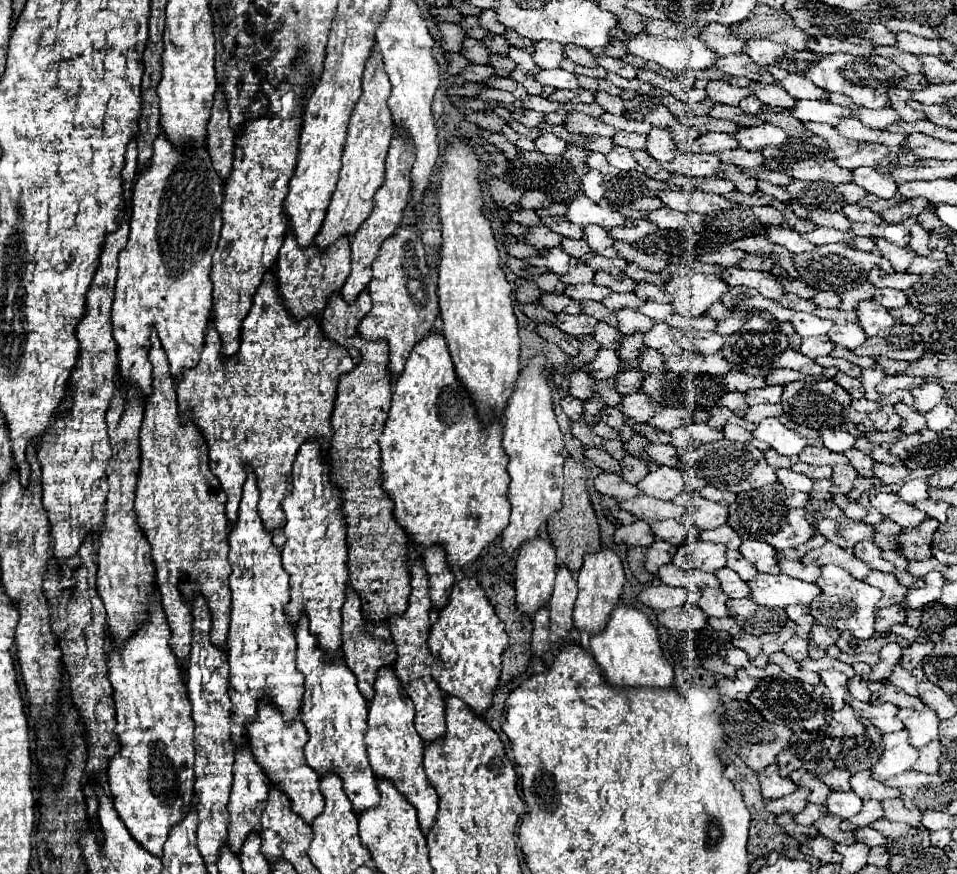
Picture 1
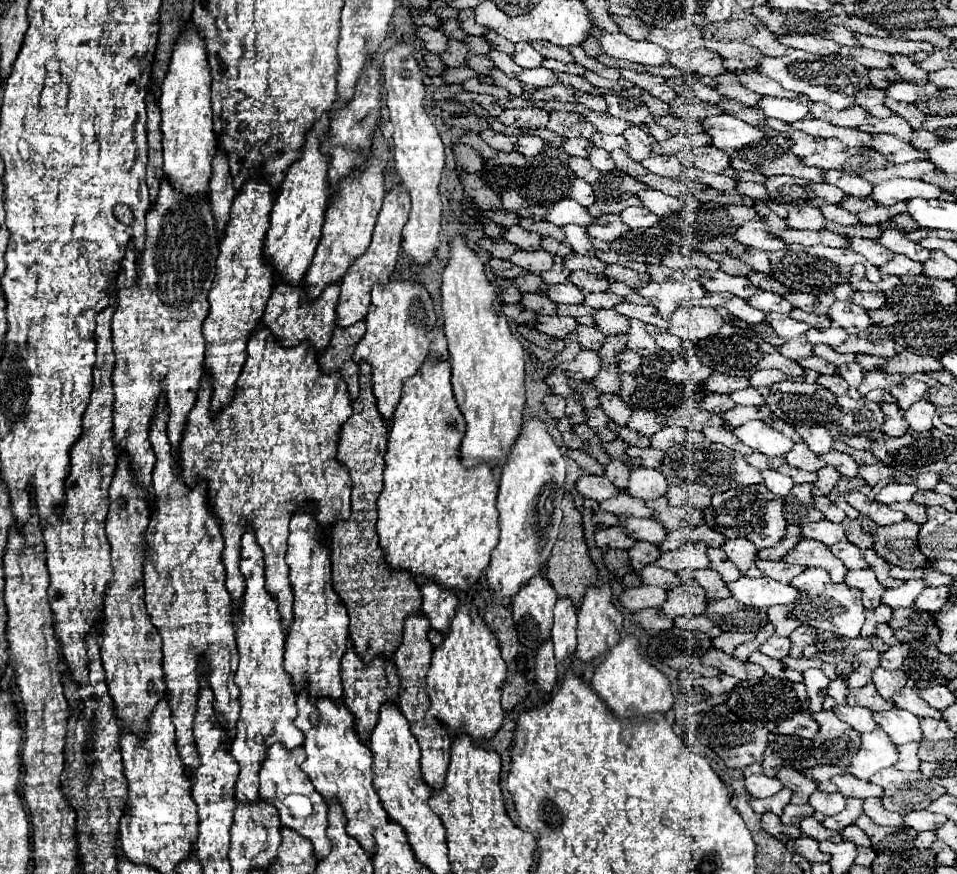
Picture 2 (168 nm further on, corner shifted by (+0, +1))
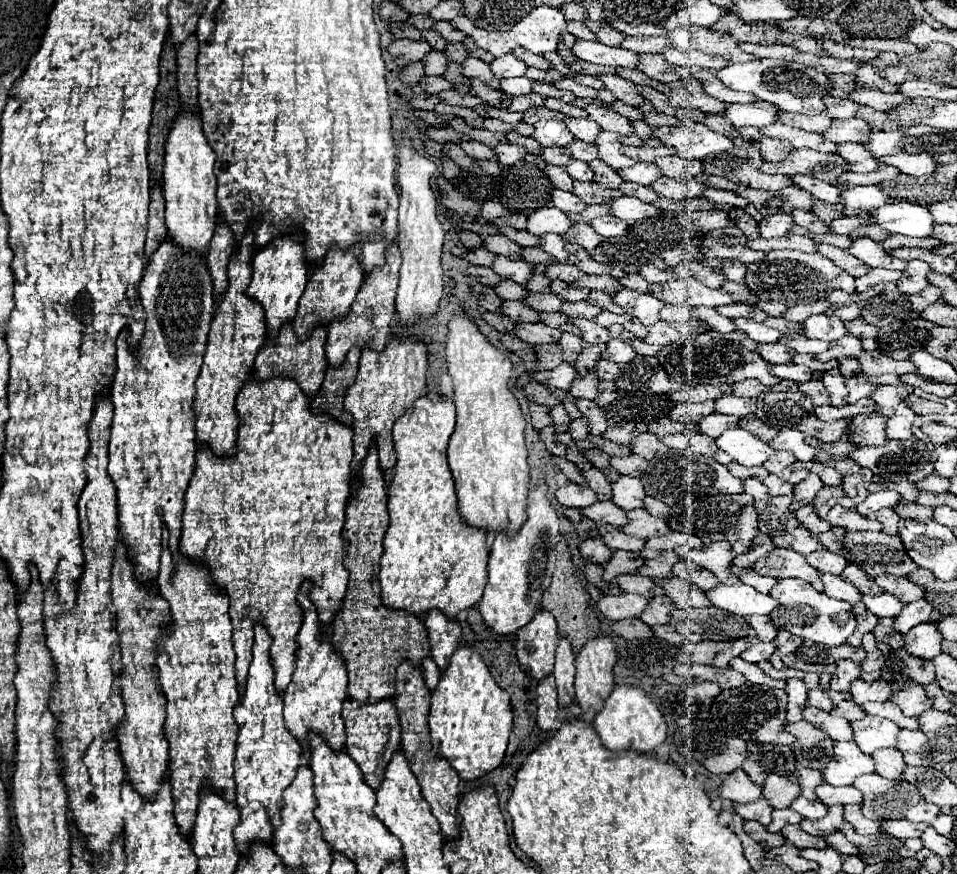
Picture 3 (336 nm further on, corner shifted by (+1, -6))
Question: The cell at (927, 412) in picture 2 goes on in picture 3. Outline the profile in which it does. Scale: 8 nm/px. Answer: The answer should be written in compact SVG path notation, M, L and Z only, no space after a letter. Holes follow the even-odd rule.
M899 404L895 408L895 414L887 420L887 438L893 438L893 440L913 438L913 420L915 418L917 418L917 414L907 404Z

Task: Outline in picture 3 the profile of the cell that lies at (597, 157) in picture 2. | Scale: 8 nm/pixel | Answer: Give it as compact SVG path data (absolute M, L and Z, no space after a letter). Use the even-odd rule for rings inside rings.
M573 160L569 166L567 166L567 172L571 174L573 180L583 180L583 182L591 182L595 178L595 172L591 170L591 166L583 160Z

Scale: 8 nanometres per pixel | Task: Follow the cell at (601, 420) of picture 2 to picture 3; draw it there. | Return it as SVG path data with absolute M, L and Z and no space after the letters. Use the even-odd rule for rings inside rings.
M579 418L579 420L573 420L571 426L569 426L569 432L573 436L575 442L581 442L581 440L587 440L591 434L589 434L589 426L587 426L587 418Z

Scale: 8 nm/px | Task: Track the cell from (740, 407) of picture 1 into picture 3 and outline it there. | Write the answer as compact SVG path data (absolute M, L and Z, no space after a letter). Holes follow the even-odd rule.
M715 402L676 403L669 413L669 417L687 424L699 424L705 416L715 414Z

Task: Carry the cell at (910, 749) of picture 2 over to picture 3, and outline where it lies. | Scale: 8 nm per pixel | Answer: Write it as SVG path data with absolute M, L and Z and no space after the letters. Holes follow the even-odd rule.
M887 748L887 750L877 750L871 754L877 760L875 772L883 778L901 778L905 770L905 760L903 754L897 748Z

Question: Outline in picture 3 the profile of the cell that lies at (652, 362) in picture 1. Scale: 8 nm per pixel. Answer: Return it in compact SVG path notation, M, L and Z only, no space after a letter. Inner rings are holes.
M601 360L595 370L601 380L617 380L617 376L619 376L619 366L611 360Z

